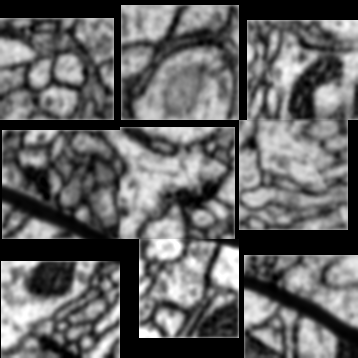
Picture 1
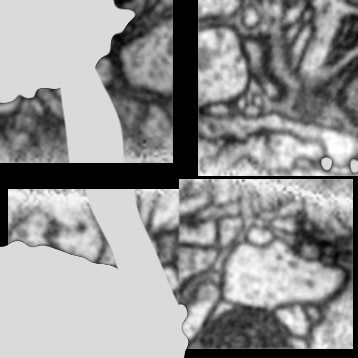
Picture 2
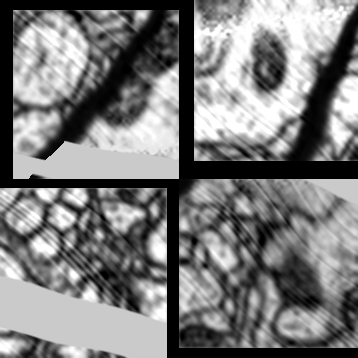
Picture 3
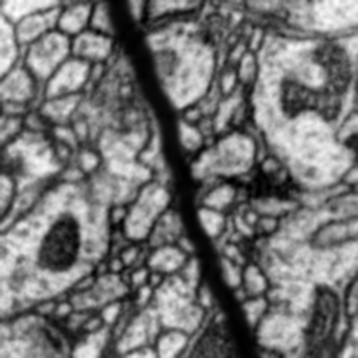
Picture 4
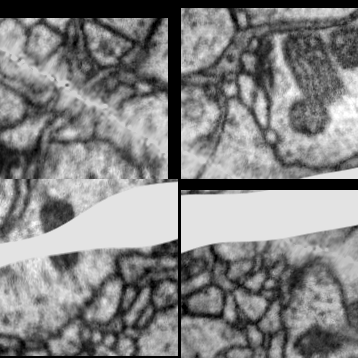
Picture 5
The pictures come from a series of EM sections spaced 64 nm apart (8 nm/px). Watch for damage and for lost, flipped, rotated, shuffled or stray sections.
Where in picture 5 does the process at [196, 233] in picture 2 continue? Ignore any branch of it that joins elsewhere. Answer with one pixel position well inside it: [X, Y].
[210, 300]

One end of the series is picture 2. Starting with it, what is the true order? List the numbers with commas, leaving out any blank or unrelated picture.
2, 1, 4, 3, 5

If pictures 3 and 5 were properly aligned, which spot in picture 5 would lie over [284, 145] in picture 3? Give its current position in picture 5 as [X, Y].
[69, 336]

